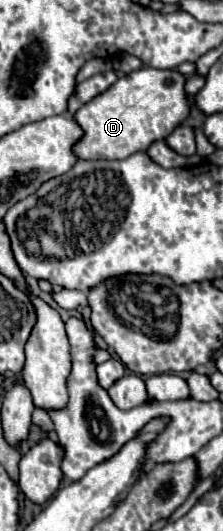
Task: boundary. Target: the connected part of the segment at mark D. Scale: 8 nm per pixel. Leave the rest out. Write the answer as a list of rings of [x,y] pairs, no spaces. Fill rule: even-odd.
[[[137,69],[77,111],[75,121],[83,127],[85,137],[75,145],[75,153],[81,159],[125,159],[137,151],[147,151],[153,141],[171,135],[189,111],[185,75],[175,69]]]

